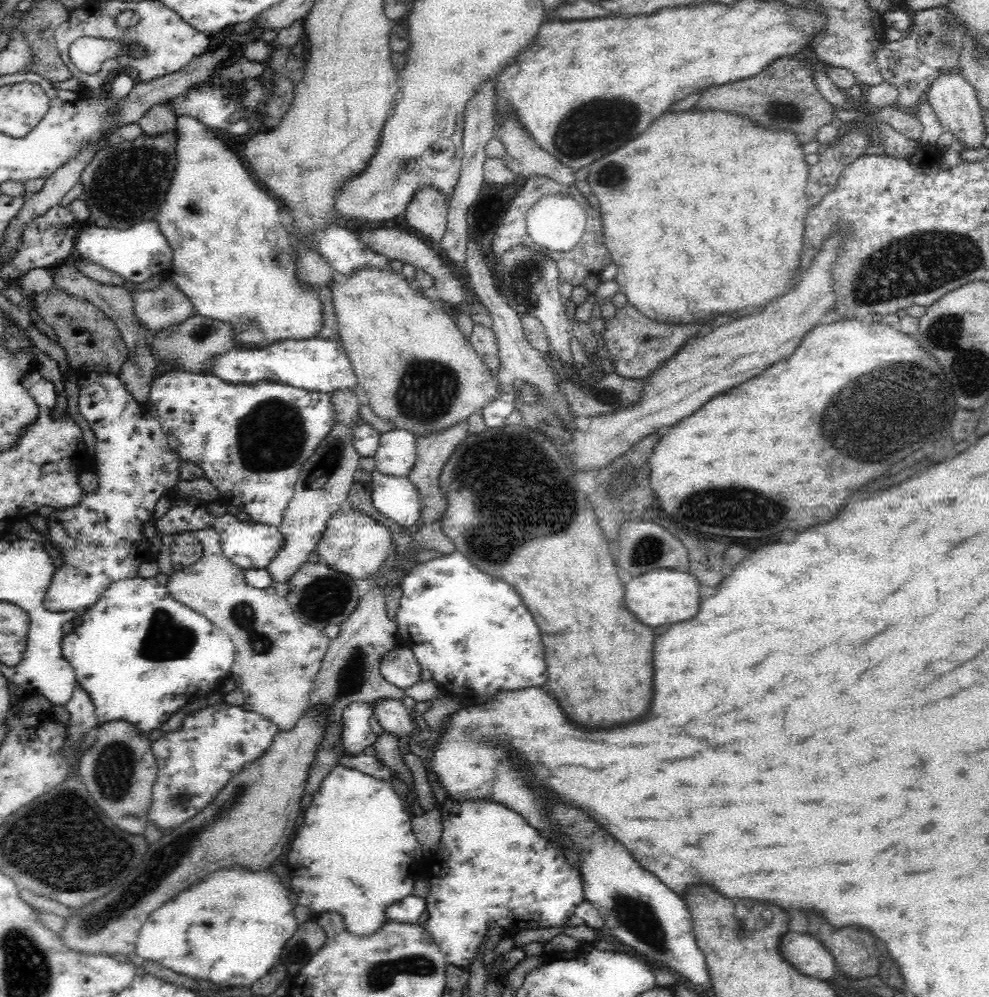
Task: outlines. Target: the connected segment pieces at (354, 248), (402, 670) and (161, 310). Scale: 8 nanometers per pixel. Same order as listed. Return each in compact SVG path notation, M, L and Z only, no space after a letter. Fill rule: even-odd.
M330 227L315 234L315 248L333 270L340 274L351 275L362 268L382 268L384 271L396 270L408 282L416 284L417 268L410 264L394 263L383 254L368 248L355 232L346 227Z
M399 645L390 648L382 656L379 669L386 681L404 691L421 679L421 668L414 653L409 648Z
M171 280L153 290L138 290L131 295L134 316L145 326L150 337L191 317L193 304Z

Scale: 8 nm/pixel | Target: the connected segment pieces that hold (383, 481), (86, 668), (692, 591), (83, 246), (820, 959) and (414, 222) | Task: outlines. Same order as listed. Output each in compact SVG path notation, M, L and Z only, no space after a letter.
M376 468L366 475L370 478L372 505L380 514L400 526L415 526L422 521L422 500L409 478L392 478Z
M158 573L150 578L136 576L112 583L108 590L105 590L98 597L95 604L82 611L81 614L81 624L74 628L71 633L64 634L61 649L63 650L64 658L67 659L70 666L74 669L75 683L85 690L92 699L92 703L94 703L98 725L108 721L126 721L133 725L133 728L149 733L154 728L160 728L182 706L194 704L196 700L202 700L202 698L206 698L210 694L219 692L222 689L221 683L230 676L235 653L231 638L223 630L214 626L203 614L192 610L184 602L172 598L167 589L167 575L165 574Z
M657 568L646 571L638 578L632 578L626 584L626 606L636 614L636 618L648 626L662 626L662 624L676 624L693 619L700 608L703 597L700 596L701 585L697 576L692 573L672 568Z
M155 220L136 224L128 230L122 230L122 228L116 230L116 228L97 227L90 224L87 229L78 231L74 250L83 258L119 274L123 280L130 280L136 284L146 282L154 274L170 277L172 249Z
M786 932L779 941L783 958L802 975L821 981L832 980L835 960L818 939L809 934Z
M422 187L413 195L405 210L406 222L420 234L440 244L448 223L446 197L435 187Z

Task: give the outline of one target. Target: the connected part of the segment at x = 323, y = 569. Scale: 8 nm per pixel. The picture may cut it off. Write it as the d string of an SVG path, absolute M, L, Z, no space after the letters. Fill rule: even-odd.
M306 561L292 576L287 580L289 584L289 593L287 601L295 612L296 618L304 624L315 626L323 630L328 624L342 624L344 618L354 608L360 598L360 592L356 582L348 575L335 571L324 562Z

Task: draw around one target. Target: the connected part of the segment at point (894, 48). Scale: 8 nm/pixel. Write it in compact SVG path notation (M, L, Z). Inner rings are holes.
M943 8L928 9L916 12L910 16L911 23L908 26L908 34L900 40L885 41L874 48L876 55L876 67L882 76L884 83L895 86L898 89L898 96L892 106L905 111L917 111L920 103L924 100L929 86L942 72L956 70L959 66L961 53L961 37L964 29L946 29L944 25ZM938 40L945 40L947 47L940 47Z

